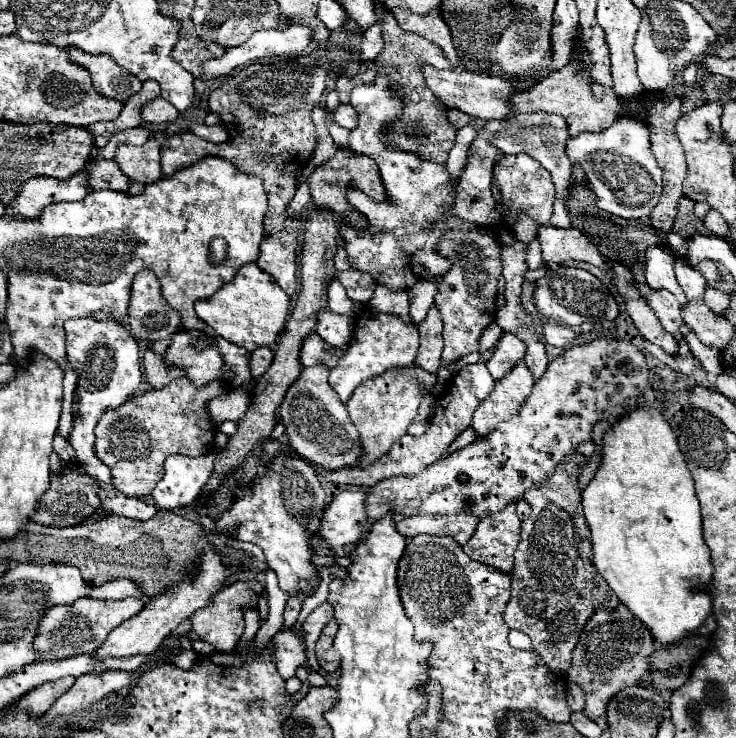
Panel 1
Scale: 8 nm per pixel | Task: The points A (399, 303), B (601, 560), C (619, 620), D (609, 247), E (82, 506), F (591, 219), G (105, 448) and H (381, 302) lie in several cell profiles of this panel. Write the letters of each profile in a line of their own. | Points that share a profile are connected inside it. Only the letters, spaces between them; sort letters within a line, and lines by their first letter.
A H
B
C
D F
E
G

